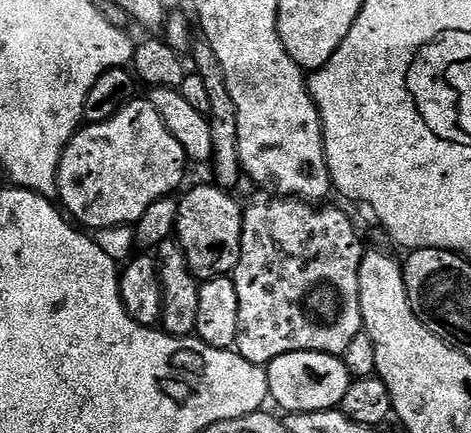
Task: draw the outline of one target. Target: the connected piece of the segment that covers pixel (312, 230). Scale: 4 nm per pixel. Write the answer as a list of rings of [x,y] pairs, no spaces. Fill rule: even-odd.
[[[275,194],[259,196],[243,209],[243,233],[241,234],[241,258],[237,262],[233,279],[237,286],[237,342],[235,348],[245,358],[254,364],[264,366],[272,360],[281,358],[281,354],[294,352],[328,352],[330,356],[342,357],[343,351],[357,338],[357,334],[364,331],[363,315],[361,314],[361,294],[359,293],[359,271],[365,255],[365,247],[359,241],[359,232],[355,224],[339,208],[323,208],[314,212],[310,203],[294,198],[280,198]]]

